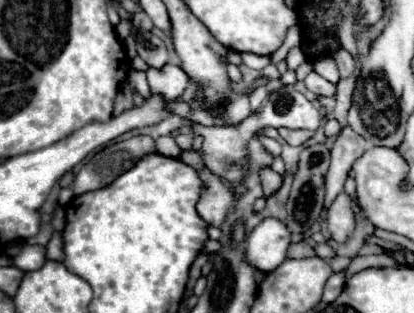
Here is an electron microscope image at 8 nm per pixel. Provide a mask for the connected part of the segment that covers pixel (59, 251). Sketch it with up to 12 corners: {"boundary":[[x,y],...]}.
{"boundary":[[53,234],[47,244],[49,260],[63,260],[61,234]]}

